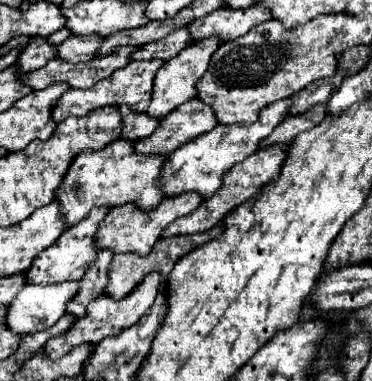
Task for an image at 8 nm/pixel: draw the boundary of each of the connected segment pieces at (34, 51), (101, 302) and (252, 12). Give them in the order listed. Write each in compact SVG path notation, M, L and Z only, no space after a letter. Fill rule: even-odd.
M34 36L30 40L30 44L20 52L16 64L18 64L18 68L20 68L22 74L28 74L32 70L44 68L46 62L50 58L54 58L54 54L56 54L56 46L48 44L46 38L42 38L42 36Z
M152 272L150 276L146 276L146 278L144 278L126 298L122 298L120 302L116 302L116 300L112 300L112 298L108 298L108 296L98 296L98 298L94 298L94 300L88 304L88 314L86 314L86 318L76 320L68 332L64 332L64 334L60 334L60 336L56 336L56 338L50 338L50 340L44 344L42 352L44 352L48 358L58 360L60 356L68 354L72 348L76 348L76 346L80 346L80 344L84 344L84 342L86 342L86 344L98 344L100 340L104 340L104 338L108 338L108 336L120 334L124 328L136 324L136 320L140 320L140 318L144 316L144 312L154 304L154 298L156 298L156 294L158 294L158 290L160 290L160 284L162 284L162 276L160 276L158 272Z
M260 4L242 8L242 10L218 8L216 12L190 22L188 32L192 40L204 40L210 36L218 36L220 42L224 44L224 42L236 40L238 36L244 36L256 24L266 22L266 20L270 20L270 12Z

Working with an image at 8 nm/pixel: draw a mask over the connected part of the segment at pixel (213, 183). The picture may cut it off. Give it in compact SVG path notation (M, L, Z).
M290 98L278 100L276 104L270 104L264 108L264 112L260 112L258 120L246 126L216 126L214 130L200 134L200 138L194 138L192 142L180 146L176 152L172 152L164 164L164 172L160 174L160 190L164 192L166 198L170 196L180 196L186 192L196 192L202 198L208 198L212 194L216 194L216 190L222 184L222 176L236 164L246 160L250 154L254 154L258 150L258 144L276 128L276 124L280 124L280 120L284 120L288 116L290 110Z

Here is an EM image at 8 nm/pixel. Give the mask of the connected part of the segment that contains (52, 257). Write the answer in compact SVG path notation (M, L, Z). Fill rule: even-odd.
M92 208L92 212L80 220L76 226L64 230L64 236L60 236L60 240L56 240L56 244L52 244L52 248L46 248L44 252L40 252L40 256L36 256L36 260L32 262L32 268L28 268L26 272L26 282L28 284L60 284L60 282L68 282L68 280L80 280L84 276L84 272L94 264L96 260L96 244L94 244L94 234L98 224L104 220L106 216L106 208Z

